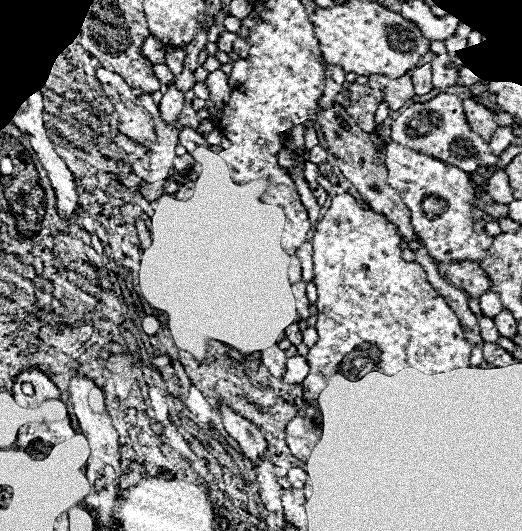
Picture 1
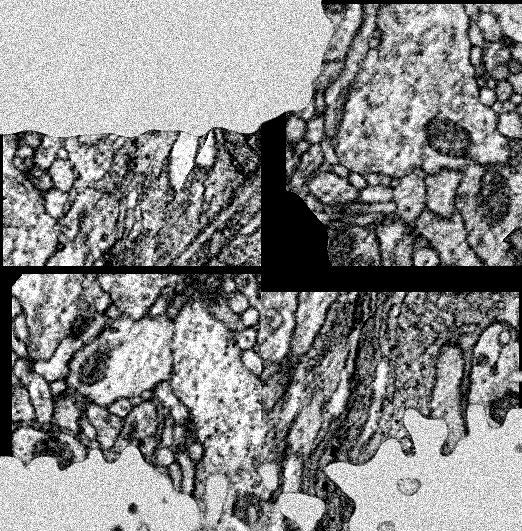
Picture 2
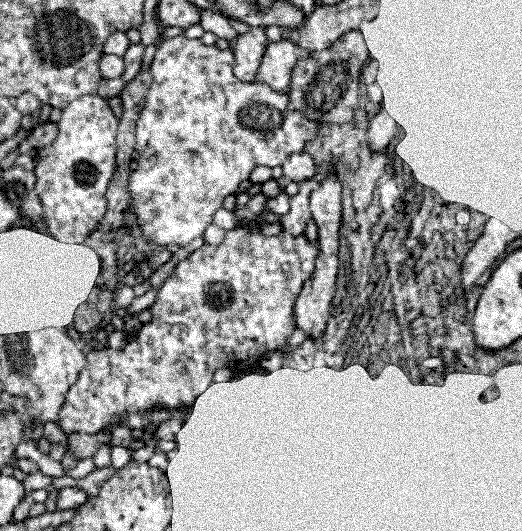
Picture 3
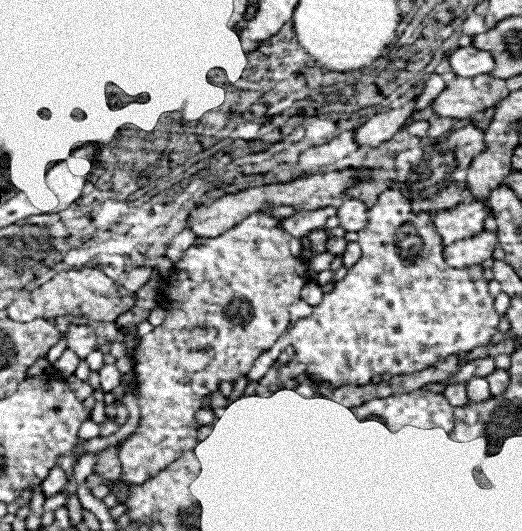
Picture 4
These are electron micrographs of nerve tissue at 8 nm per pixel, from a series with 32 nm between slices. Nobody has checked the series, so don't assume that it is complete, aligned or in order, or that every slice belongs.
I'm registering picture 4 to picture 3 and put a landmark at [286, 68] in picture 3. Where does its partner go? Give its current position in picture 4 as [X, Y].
[453, 214]

